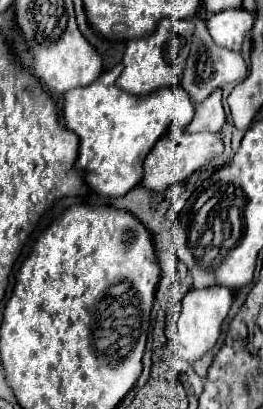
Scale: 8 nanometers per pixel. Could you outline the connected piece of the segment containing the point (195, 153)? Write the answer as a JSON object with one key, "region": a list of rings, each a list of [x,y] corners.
{"region":[[[169,132],[149,152],[149,156],[147,156],[145,164],[143,164],[145,174],[143,174],[141,186],[145,186],[147,190],[153,190],[153,192],[161,192],[171,184],[183,182],[195,170],[199,170],[201,166],[205,166],[213,158],[219,158],[221,154],[223,154],[223,140],[221,140],[219,134],[209,134],[209,132],[201,132],[201,134]]]}

